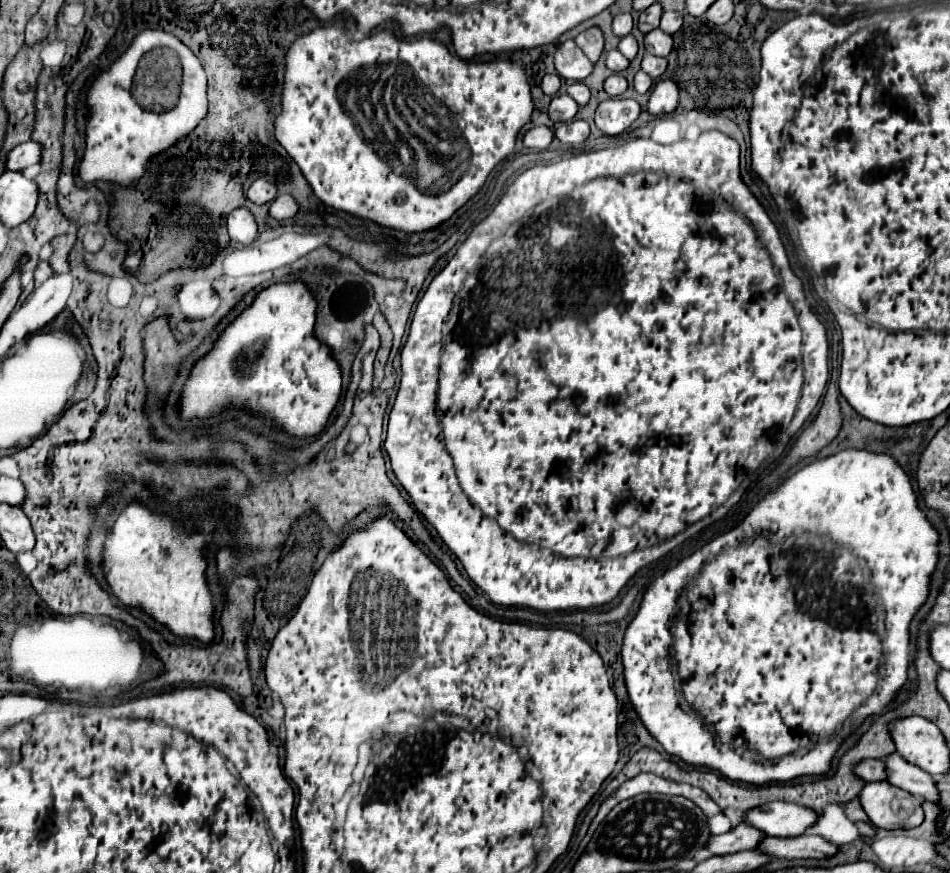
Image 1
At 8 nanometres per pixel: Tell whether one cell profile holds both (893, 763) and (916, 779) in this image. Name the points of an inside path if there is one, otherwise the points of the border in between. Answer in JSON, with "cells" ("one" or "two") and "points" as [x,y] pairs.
{"cells":"one","points":[[906,773]]}

